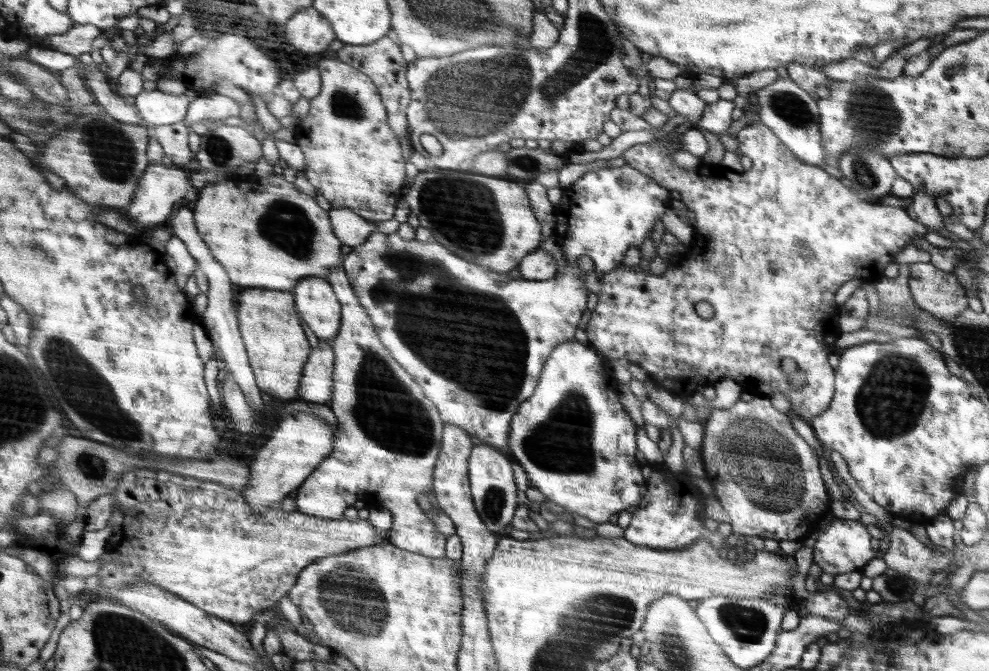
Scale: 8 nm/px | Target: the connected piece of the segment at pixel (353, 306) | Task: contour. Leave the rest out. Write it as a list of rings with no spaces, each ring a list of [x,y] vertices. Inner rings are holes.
[[[336,266],[326,280],[334,285],[336,296],[339,296],[340,304],[343,304],[342,327],[339,335],[331,340],[334,351],[333,397],[328,402],[337,418],[338,427],[335,428],[335,450],[312,471],[307,482],[297,488],[294,499],[296,511],[316,516],[320,520],[338,521],[342,520],[344,510],[354,504],[356,496],[364,494],[366,490],[380,492],[382,496],[376,494],[376,497],[380,501],[388,500],[382,502],[383,506],[394,516],[394,524],[387,534],[388,542],[422,556],[445,558],[447,537],[436,530],[432,522],[421,518],[422,510],[416,501],[418,496],[432,496],[426,490],[432,490],[432,480],[435,480],[434,466],[442,450],[445,422],[436,405],[424,396],[423,387],[384,347],[371,316],[368,316],[367,309],[360,304],[358,294],[352,288],[346,270],[342,266]]]

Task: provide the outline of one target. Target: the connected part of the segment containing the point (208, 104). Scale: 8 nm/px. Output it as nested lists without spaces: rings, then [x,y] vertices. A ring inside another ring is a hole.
[[[218,92],[211,96],[201,95],[192,102],[186,124],[190,127],[204,120],[215,120],[220,123],[227,118],[232,120],[233,117],[241,117],[241,111],[241,105],[235,98]]]

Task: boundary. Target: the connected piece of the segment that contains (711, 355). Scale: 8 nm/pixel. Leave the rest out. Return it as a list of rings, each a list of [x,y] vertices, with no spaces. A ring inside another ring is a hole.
[[[760,121],[753,122],[740,129],[737,134],[737,140],[740,142],[742,154],[751,158],[752,166],[749,171],[742,171],[738,180],[728,182],[730,186],[724,188],[724,190],[718,188],[720,180],[712,180],[710,170],[708,172],[702,170],[702,174],[698,174],[696,170],[683,169],[675,163],[675,153],[681,149],[680,140],[678,144],[675,144],[667,136],[664,139],[654,139],[645,144],[636,144],[624,152],[624,160],[626,160],[628,165],[631,165],[632,170],[646,174],[646,177],[650,177],[652,181],[655,181],[656,184],[666,188],[668,191],[678,191],[682,195],[681,201],[689,210],[694,212],[696,219],[693,225],[694,236],[691,239],[690,246],[698,245],[700,250],[702,250],[700,254],[704,258],[702,258],[703,262],[700,262],[687,257],[680,257],[676,268],[668,268],[660,276],[652,274],[650,270],[642,270],[640,266],[628,268],[628,266],[621,263],[615,271],[598,277],[598,281],[601,284],[600,291],[596,293],[598,301],[593,311],[587,316],[588,324],[585,332],[588,335],[589,342],[595,344],[596,348],[599,348],[600,352],[604,352],[604,356],[608,356],[612,362],[615,362],[618,358],[626,358],[631,364],[644,368],[650,380],[657,387],[667,390],[674,396],[686,399],[700,389],[714,385],[722,379],[732,379],[741,386],[744,392],[752,392],[754,397],[764,398],[772,396],[775,392],[784,393],[791,401],[791,409],[794,411],[794,414],[809,422],[815,416],[823,414],[830,404],[834,402],[834,368],[828,364],[828,356],[834,353],[832,342],[836,342],[840,338],[840,332],[836,332],[836,330],[832,332],[832,328],[836,328],[836,324],[838,324],[838,314],[834,314],[836,312],[835,294],[848,280],[861,279],[876,284],[884,276],[886,266],[894,263],[896,254],[902,251],[902,248],[908,244],[908,240],[912,236],[924,238],[926,228],[922,226],[922,223],[918,224],[916,220],[912,220],[902,210],[902,207],[890,206],[880,202],[862,202],[850,188],[840,184],[840,180],[832,178],[834,174],[800,160],[772,132],[772,129]],[[702,300],[709,302],[713,306],[714,315],[712,318],[702,318],[696,313],[695,305],[697,302],[702,302]],[[783,358],[793,358],[797,362],[797,368],[804,372],[804,384],[806,385],[802,385],[802,389],[794,389],[794,387],[788,385],[788,375],[780,369],[780,361]]]

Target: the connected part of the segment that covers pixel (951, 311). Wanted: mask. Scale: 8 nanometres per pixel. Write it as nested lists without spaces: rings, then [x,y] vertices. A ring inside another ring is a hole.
[[[910,263],[909,291],[914,303],[938,320],[954,320],[954,316],[962,314],[968,308],[966,292],[952,272],[936,268],[932,263]]]

